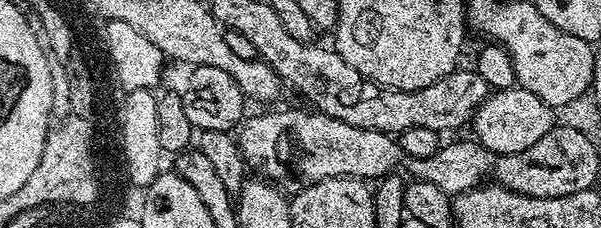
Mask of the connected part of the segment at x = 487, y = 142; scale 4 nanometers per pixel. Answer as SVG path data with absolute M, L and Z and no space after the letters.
M516 85L508 87L505 91L493 91L478 105L471 120L471 128L475 134L476 142L496 155L510 155L523 153L543 137L555 126L554 108L548 107L535 93L527 93L527 89Z

